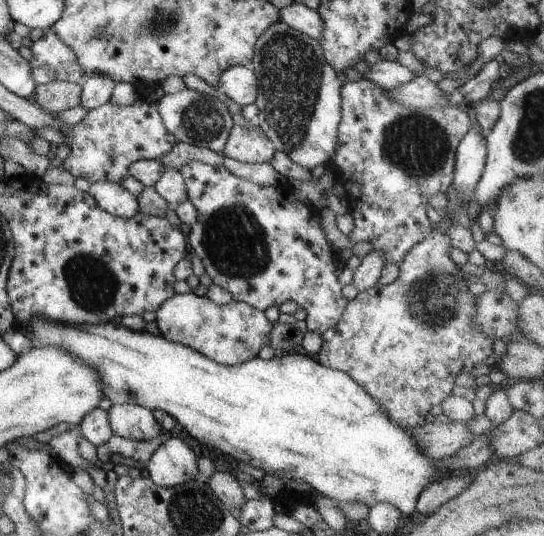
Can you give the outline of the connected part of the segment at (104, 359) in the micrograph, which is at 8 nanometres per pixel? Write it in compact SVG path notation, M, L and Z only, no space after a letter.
M33 314L29 318L29 329L26 331L20 328L22 333L26 335L34 347L55 346L58 349L63 349L66 353L71 354L79 363L88 365L99 374L99 382L101 383L103 396L109 398L113 404L125 405L135 404L141 407L148 407L148 410L162 411L169 414L177 423L198 442L211 447L222 454L228 454L234 460L242 460L254 468L260 468L264 474L274 474L281 479L292 478L298 482L308 484L310 488L314 488L318 494L331 498L338 504L346 502L362 502L369 508L375 503L390 503L396 506L407 520L417 516L417 500L419 494L432 481L439 480L440 473L435 470L435 462L430 460L418 447L413 438L410 436L409 430L398 426L392 422L382 411L379 404L357 383L350 378L346 373L336 370L332 367L325 367L320 361L314 360L312 356L297 353L281 353L275 355L272 359L264 360L260 357L251 358L242 364L223 365L202 353L199 353L193 348L179 345L178 343L169 341L162 335L154 335L145 330L136 331L128 329L123 325L115 325L113 321L98 323L95 325L69 325L68 323L54 322L44 318L42 315Z

